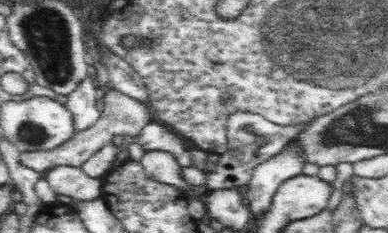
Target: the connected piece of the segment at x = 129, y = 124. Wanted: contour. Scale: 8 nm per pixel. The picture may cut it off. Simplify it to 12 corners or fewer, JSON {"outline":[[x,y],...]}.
{"outline":[[104,89],[104,110],[92,127],[54,150],[20,152],[38,172],[79,167],[110,144],[114,135],[137,136],[152,116],[143,103]]}

